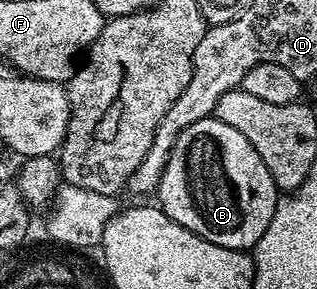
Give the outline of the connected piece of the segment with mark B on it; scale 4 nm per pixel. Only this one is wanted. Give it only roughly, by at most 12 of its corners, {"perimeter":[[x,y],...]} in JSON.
{"perimeter":[[225,122],[176,138],[157,207],[245,252],[280,189]]}

